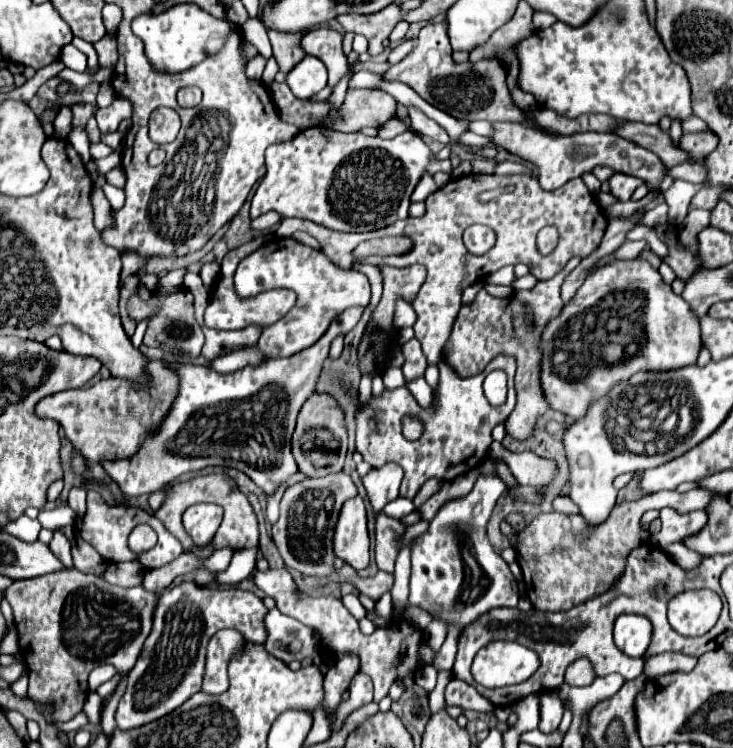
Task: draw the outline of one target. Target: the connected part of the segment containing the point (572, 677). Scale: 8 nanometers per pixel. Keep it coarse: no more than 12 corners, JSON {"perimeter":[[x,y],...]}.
{"perimeter":[[577,659],[567,667],[565,681],[581,687],[595,681],[591,661]]}

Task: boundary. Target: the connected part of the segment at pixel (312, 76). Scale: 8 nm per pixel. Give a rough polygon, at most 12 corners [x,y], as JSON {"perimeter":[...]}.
{"perimeter":[[305,57],[287,83],[299,99],[327,85],[327,67]]}

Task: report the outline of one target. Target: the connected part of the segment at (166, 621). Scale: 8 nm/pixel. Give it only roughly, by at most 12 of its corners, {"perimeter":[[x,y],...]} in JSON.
{"perimeter":[[237,587],[163,591],[117,727],[157,721],[197,693],[207,641],[263,643],[267,607]]}

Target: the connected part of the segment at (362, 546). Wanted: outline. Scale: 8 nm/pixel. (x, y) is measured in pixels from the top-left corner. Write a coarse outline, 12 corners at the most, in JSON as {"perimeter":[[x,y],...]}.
{"perimeter":[[349,499],[337,523],[337,557],[369,565],[367,509]]}

